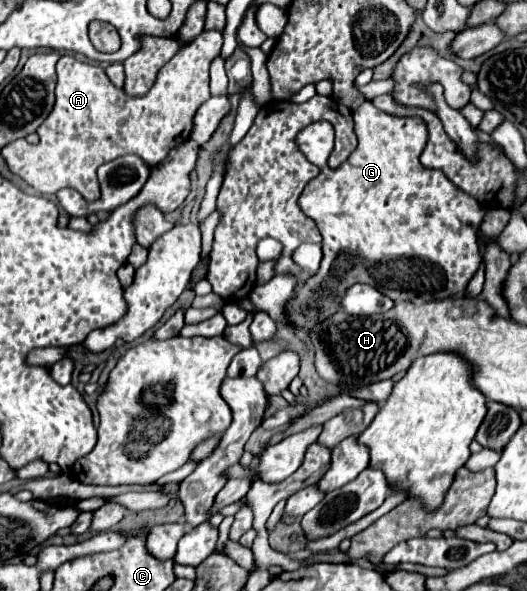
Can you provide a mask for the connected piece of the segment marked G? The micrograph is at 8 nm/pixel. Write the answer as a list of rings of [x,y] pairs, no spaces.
[[[370,101],[354,109],[352,117],[358,147],[338,169],[322,167],[320,175],[304,187],[298,201],[300,209],[316,221],[322,233],[324,257],[320,269],[300,285],[286,303],[286,321],[296,329],[310,331],[332,317],[342,307],[342,297],[354,283],[372,285],[392,301],[428,303],[464,293],[482,263],[478,233],[486,207],[474,197],[460,193],[440,171],[420,165],[418,157],[428,135],[424,123],[416,117],[400,119],[380,113]]]

